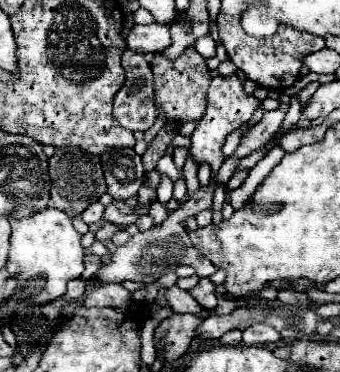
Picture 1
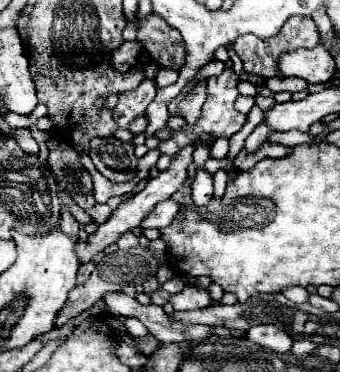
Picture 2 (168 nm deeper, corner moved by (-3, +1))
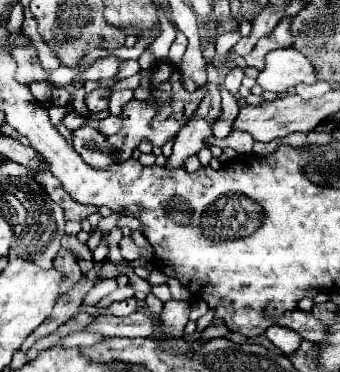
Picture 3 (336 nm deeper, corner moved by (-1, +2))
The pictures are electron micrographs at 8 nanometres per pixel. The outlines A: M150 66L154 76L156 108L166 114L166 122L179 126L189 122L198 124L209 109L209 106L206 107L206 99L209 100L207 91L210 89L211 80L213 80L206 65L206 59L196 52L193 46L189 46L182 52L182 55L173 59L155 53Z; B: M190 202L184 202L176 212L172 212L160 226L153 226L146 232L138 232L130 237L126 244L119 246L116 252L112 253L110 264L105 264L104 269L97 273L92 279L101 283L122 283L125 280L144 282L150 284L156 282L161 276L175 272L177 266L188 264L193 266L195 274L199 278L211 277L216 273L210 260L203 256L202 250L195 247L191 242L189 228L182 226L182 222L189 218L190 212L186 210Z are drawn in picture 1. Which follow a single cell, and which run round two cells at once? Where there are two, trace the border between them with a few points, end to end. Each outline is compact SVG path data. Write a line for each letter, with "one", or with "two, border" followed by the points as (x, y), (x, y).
A: one
B: one

